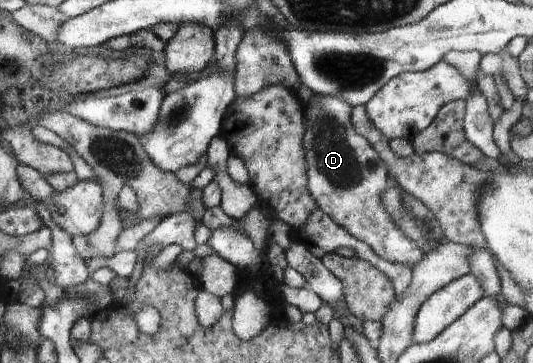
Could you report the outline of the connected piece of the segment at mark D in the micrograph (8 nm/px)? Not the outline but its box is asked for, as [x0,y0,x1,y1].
[303,95,427,271]

